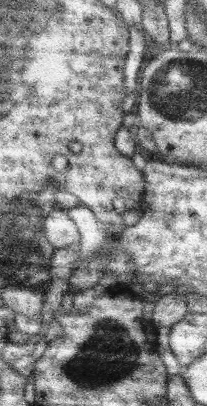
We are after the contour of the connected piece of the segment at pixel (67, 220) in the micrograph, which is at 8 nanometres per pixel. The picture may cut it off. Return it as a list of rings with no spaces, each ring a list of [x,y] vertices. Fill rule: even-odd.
[[[54,209],[45,217],[46,239],[56,250],[75,247],[79,243],[79,231],[74,220],[64,209]]]

